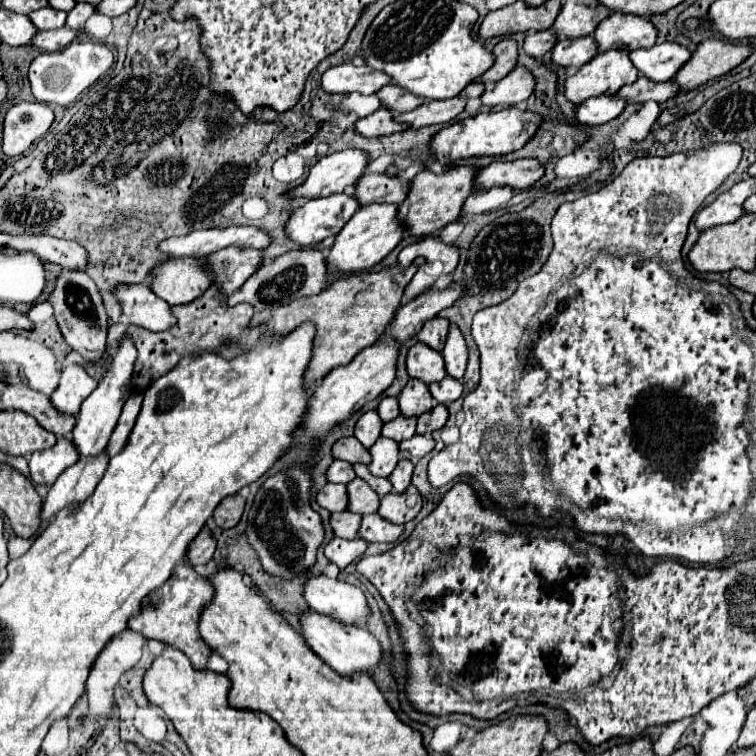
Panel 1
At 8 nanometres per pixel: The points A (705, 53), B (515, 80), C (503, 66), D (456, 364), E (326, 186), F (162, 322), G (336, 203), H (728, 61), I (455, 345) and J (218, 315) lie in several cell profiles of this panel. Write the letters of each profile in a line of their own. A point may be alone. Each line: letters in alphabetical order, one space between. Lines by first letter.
A H
B
C
D I
E
F
G
J

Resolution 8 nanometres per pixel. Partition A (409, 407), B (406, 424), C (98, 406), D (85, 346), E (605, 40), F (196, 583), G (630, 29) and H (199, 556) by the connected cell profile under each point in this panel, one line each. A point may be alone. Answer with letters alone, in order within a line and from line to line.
A
B
C
D
E G
F
H

